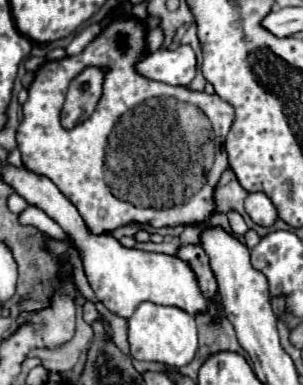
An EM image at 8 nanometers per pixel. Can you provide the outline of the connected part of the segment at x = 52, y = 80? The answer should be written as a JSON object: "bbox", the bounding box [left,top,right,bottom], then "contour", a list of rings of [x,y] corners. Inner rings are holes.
{"bbox":[16,19,234,233],"contour":[[[112,19],[102,33],[80,53],[74,57],[64,57],[60,61],[46,61],[38,71],[36,77],[30,85],[30,95],[28,101],[24,103],[24,119],[18,127],[16,139],[18,139],[18,149],[22,153],[22,161],[26,169],[50,177],[58,189],[78,207],[80,215],[84,217],[86,225],[90,227],[92,233],[110,233],[122,225],[128,223],[138,223],[138,225],[152,225],[152,227],[166,227],[166,225],[204,225],[208,221],[210,211],[214,211],[214,201],[212,201],[212,191],[216,181],[220,179],[222,171],[228,169],[228,157],[222,147],[218,147],[214,167],[210,169],[204,187],[194,193],[188,201],[182,205],[174,205],[168,209],[154,209],[154,207],[136,207],[132,203],[116,199],[106,181],[104,181],[104,155],[106,155],[106,141],[108,135],[118,121],[118,117],[132,109],[134,105],[140,105],[142,101],[150,97],[174,97],[178,101],[186,101],[192,105],[198,105],[204,115],[210,119],[212,129],[216,137],[220,139],[220,145],[234,121],[234,109],[222,101],[216,93],[198,93],[190,91],[188,87],[172,87],[166,83],[158,83],[152,79],[142,77],[136,71],[136,62],[142,60],[147,53],[146,49],[146,27],[140,19]],[[86,65],[102,65],[106,69],[106,81],[104,81],[104,95],[98,103],[98,109],[88,117],[82,125],[76,125],[74,129],[66,131],[60,125],[60,111],[64,105],[64,95],[68,89],[68,83],[84,69]]]}

